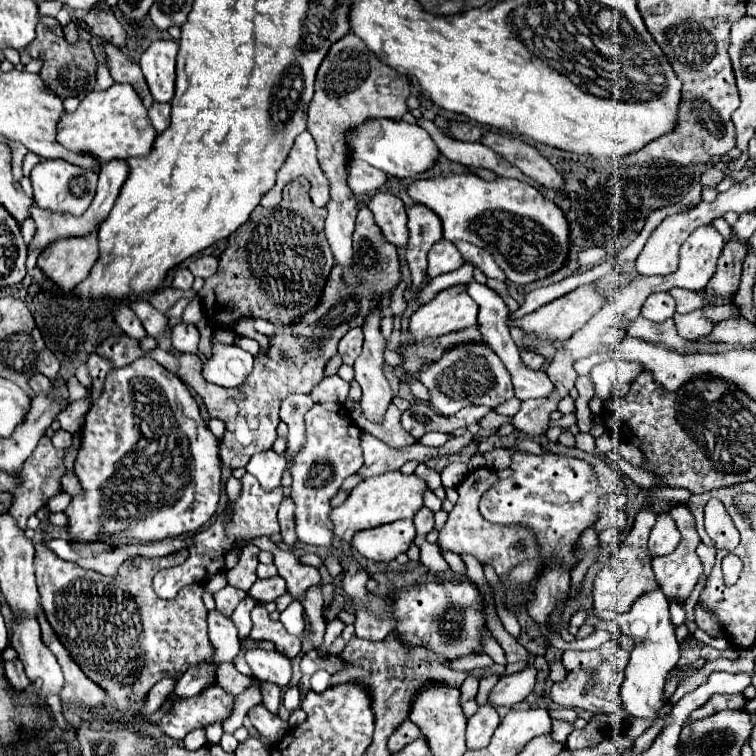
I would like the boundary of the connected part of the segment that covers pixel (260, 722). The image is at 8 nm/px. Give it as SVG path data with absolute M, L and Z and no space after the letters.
M264 704L254 706L254 708L248 712L248 718L250 718L252 726L254 726L264 738L270 740L270 744L278 744L278 740L282 740L282 736L284 736L286 730L288 730L288 724L282 722L276 714L272 714Z

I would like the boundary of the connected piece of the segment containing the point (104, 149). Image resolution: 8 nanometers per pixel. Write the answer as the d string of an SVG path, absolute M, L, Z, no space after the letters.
M114 84L108 90L90 92L76 112L64 114L58 122L60 144L74 152L94 154L102 164L110 160L128 160L132 156L148 156L158 132L146 116L146 106L130 84Z

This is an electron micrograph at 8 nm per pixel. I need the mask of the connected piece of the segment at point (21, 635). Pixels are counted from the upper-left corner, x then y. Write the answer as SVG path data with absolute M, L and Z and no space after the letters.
M22 618L14 620L12 624L12 648L18 652L18 658L24 664L24 672L30 684L40 682L38 696L48 698L50 694L60 694L64 678L58 666L56 656L42 644L40 640L40 626L38 620Z

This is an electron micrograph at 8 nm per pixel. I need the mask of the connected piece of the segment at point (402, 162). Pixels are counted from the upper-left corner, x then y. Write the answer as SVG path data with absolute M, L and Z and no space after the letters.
M388 118L366 120L362 128L354 128L354 132L350 132L350 152L352 158L366 160L374 168L396 178L412 178L428 170L438 156L438 148L424 128L418 124L406 124L402 120Z

